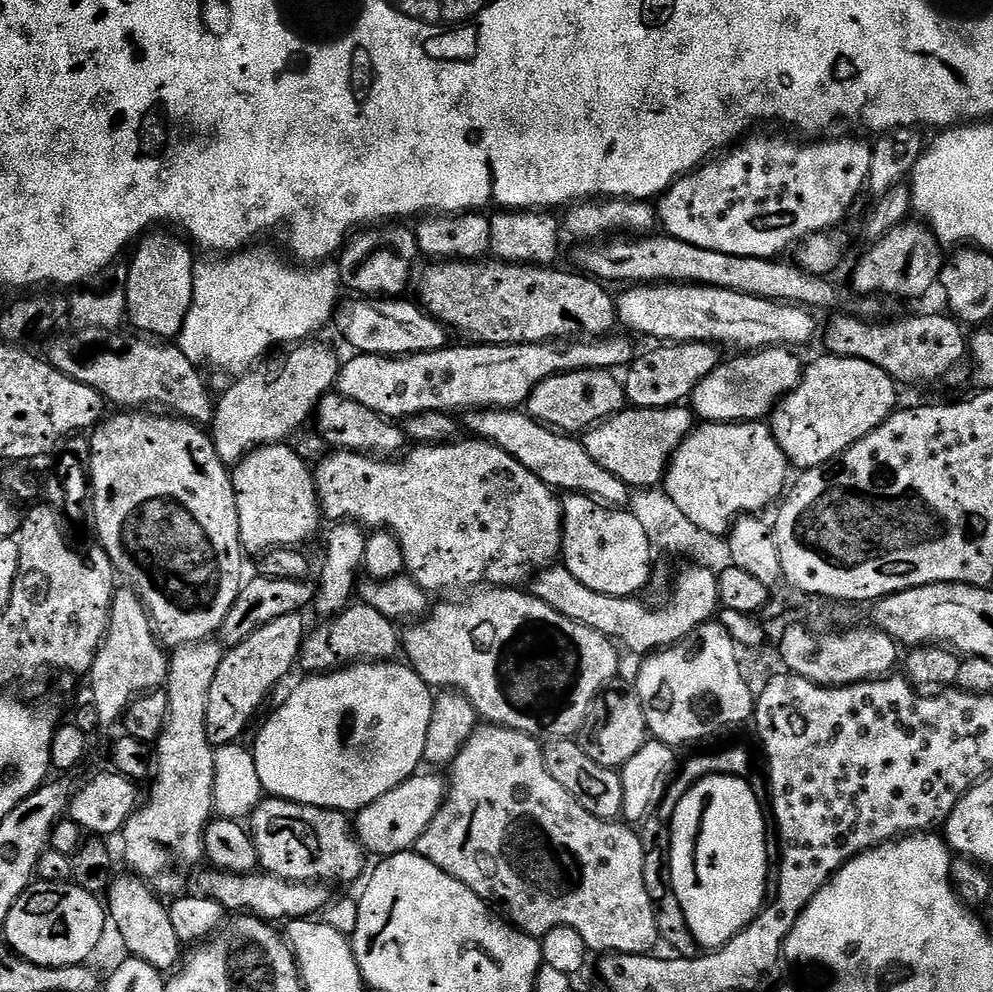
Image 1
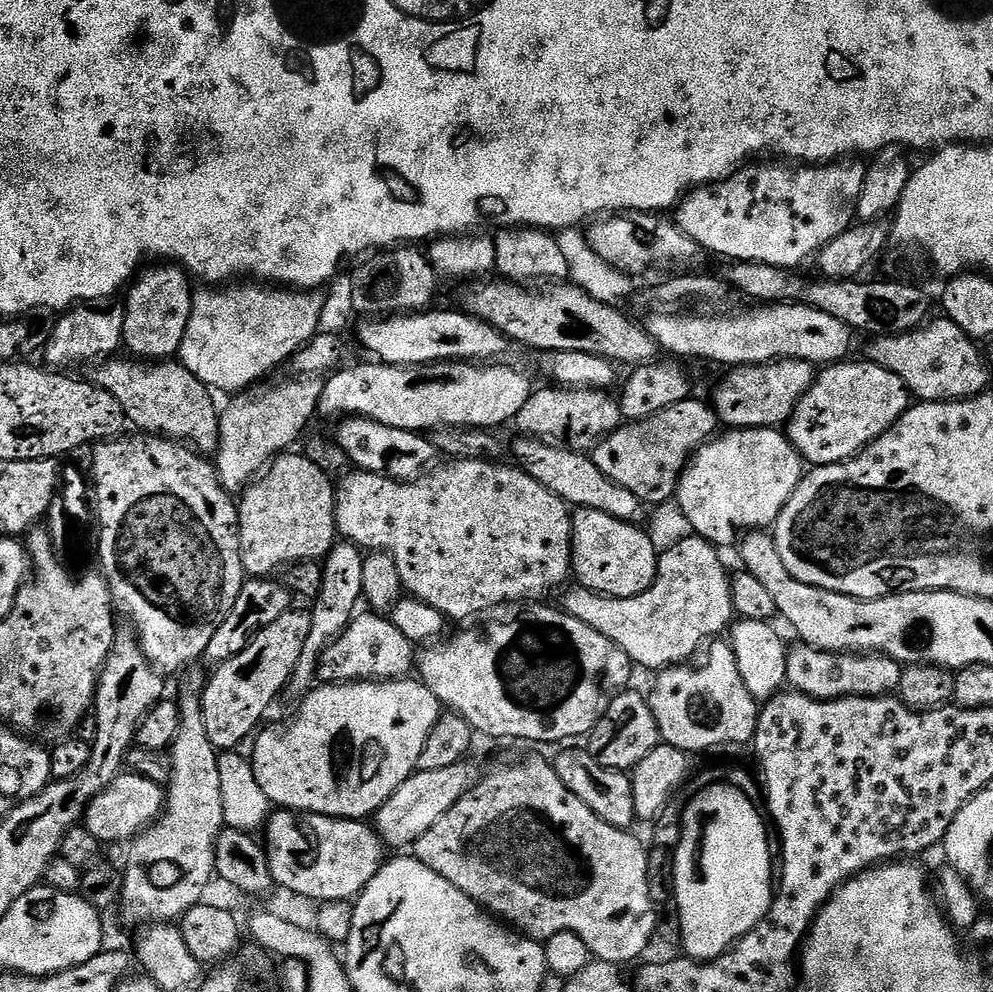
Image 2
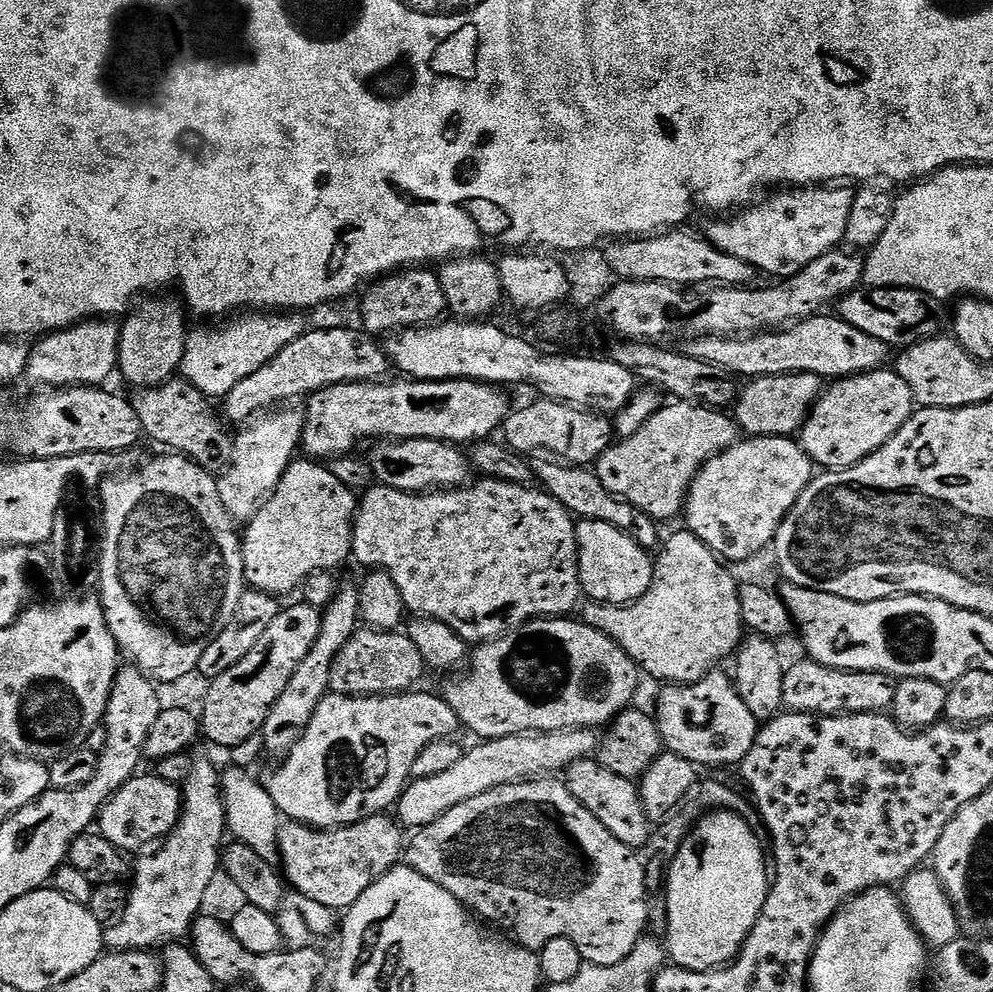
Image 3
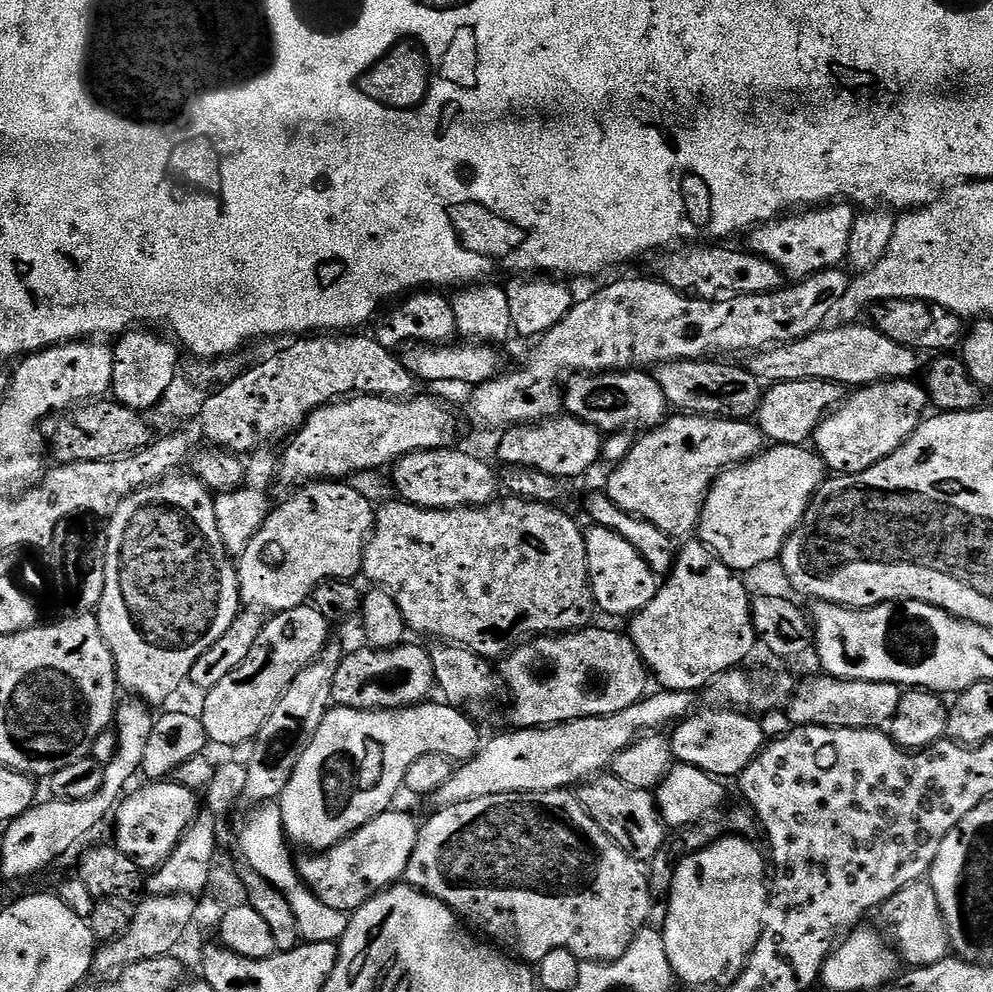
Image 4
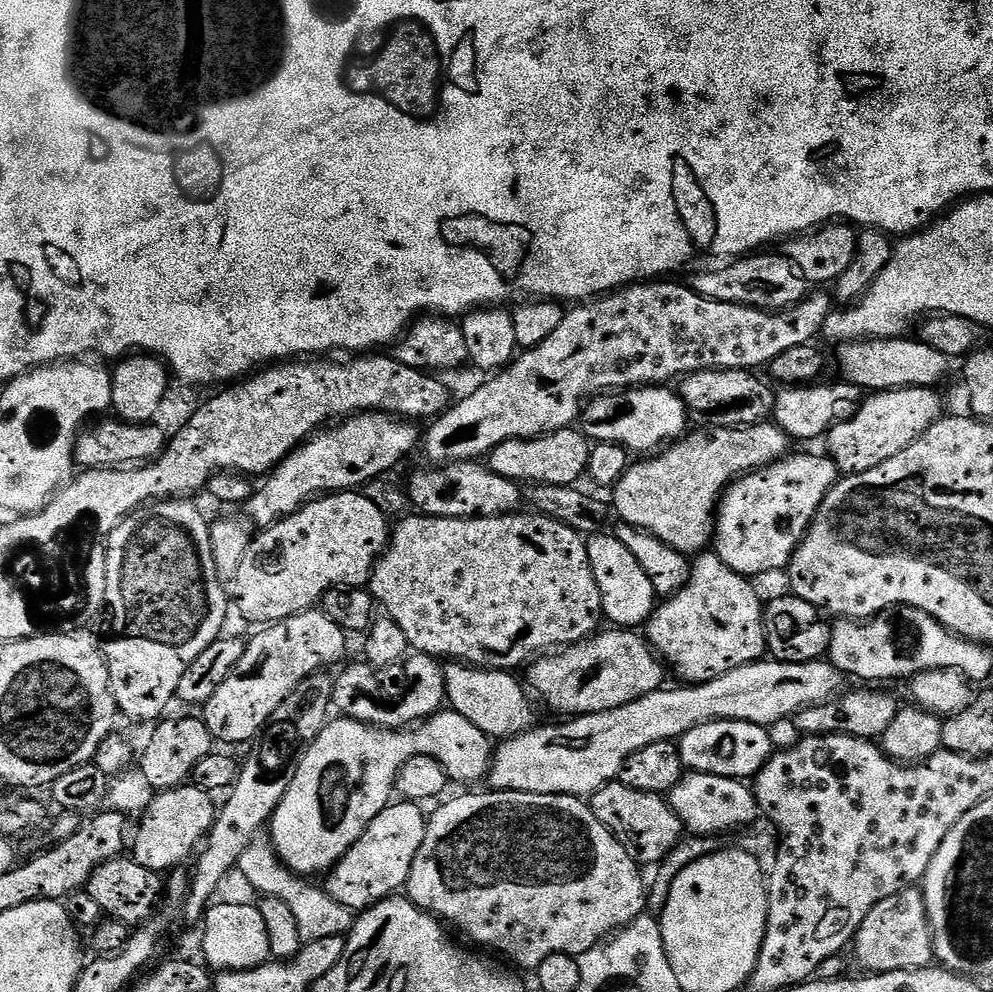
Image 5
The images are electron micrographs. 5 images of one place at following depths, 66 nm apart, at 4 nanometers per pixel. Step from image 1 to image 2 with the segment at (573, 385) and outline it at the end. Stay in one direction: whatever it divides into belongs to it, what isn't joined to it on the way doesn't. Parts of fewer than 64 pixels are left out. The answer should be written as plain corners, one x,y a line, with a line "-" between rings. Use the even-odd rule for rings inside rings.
537,387
526,406
518,410
514,427
525,437
588,454
604,437
620,427
622,417
619,399
612,397
611,400
607,391
598,388
547,387

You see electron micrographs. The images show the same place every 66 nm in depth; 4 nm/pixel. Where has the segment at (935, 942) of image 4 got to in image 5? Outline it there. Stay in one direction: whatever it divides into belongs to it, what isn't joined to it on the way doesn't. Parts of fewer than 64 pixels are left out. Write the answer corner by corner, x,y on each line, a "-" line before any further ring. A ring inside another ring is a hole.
919,887
904,888
890,898
882,898
874,910
866,914
854,937
856,960
868,974
894,970
918,970
933,963
932,931
926,914
926,902

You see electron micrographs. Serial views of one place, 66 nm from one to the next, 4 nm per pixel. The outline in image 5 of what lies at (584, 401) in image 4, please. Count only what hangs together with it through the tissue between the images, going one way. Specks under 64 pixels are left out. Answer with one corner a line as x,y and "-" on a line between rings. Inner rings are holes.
668,386
613,390
591,397
582,409
582,431
589,441
620,444
635,454
652,454
689,431
690,413
684,401

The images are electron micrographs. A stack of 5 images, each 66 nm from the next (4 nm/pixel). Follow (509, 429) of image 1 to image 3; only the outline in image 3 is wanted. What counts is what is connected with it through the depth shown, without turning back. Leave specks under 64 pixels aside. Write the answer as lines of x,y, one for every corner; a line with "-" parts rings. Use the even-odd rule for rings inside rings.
555,458
537,460
540,461
535,461
534,476
539,487
543,491
549,492
558,502
562,502
562,506
567,512
571,512
573,517
580,520
610,522
621,528
623,532
629,532
644,548
652,550
657,547
657,521
653,520
650,514
638,510
638,506
610,494
610,490
606,490
606,486
602,486
602,482
591,467
569,466

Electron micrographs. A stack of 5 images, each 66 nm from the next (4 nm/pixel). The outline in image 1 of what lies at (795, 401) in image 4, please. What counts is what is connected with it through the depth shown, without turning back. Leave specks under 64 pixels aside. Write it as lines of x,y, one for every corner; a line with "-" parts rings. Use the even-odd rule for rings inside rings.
788,346
782,348
762,348
759,352
733,355
733,360
725,359
714,371
706,374
706,378
702,378
702,382
698,382
698,386
692,391
690,407
693,413
701,421
710,424
751,424
771,417
773,408
785,396
789,396
800,385
800,380
804,377
805,361
800,361
792,352
795,351

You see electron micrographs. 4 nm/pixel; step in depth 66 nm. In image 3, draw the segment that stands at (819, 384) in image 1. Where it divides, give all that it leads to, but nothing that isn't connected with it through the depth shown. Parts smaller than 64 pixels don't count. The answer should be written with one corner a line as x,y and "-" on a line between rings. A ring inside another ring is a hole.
877,370
875,372
860,372
857,376
845,376
831,381
821,392
819,400
812,405
804,427
798,433
798,443
804,453
812,459
813,465
824,470
849,468
862,462
874,450
886,446
902,426
912,417
914,397
910,386
902,382
902,378
894,370

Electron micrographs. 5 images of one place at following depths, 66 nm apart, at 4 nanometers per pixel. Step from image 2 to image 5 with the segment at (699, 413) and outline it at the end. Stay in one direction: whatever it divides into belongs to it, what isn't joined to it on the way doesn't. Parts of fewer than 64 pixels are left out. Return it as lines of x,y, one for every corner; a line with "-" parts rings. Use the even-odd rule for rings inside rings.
765,422
763,424
755,424
754,426
746,426
745,428
713,428
711,426
701,427
701,432
695,430
689,431
687,434
680,437
679,440
673,440
663,450
657,451
655,454
649,455
647,458
640,458
637,462
629,463
628,468
622,474
621,478
611,489
612,500
610,499
611,507
621,517
623,523
641,528
643,532
654,534
654,538
658,538
662,542
666,542
675,552
683,552
685,554
699,554
709,547
714,540
714,517
721,496
728,489
728,485
734,480
739,480
742,476
747,476
749,472
758,472
761,468
770,466
775,460
780,460
784,456
789,455
790,438
785,434
780,427
774,422

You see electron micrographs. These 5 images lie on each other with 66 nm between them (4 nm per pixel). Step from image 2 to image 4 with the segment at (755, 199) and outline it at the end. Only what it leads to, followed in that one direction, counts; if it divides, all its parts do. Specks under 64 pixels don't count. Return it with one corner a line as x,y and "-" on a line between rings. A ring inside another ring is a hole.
832,202
799,214
785,214
751,229
746,236
746,248
747,251
774,262
785,277
799,282
847,261
850,230
854,230
857,215
857,209
848,202

